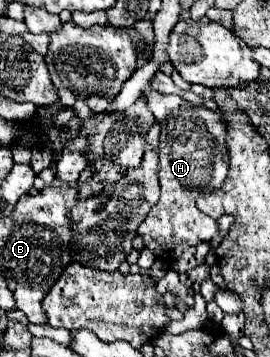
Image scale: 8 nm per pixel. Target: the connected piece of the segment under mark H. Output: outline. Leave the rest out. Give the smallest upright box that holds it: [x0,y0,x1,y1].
[138,89,228,264]

